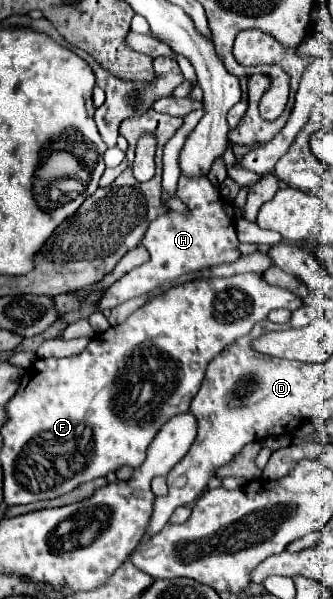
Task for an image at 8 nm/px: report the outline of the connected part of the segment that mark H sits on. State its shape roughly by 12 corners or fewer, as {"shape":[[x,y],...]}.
{"shape":[[181,177],[191,211],[167,211],[141,245],[149,261],[103,293],[89,317],[167,279],[239,257],[235,227],[209,183]]}

